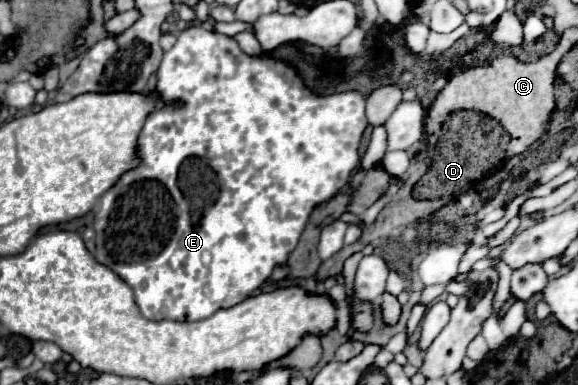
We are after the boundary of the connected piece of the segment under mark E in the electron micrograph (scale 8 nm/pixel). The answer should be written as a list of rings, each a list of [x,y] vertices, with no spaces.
[[[198,24],[182,30],[176,44],[168,52],[164,52],[156,78],[156,94],[162,98],[164,106],[150,112],[146,118],[146,124],[140,132],[136,146],[136,154],[140,158],[138,166],[122,174],[118,184],[104,192],[104,196],[100,198],[100,204],[94,214],[96,260],[114,270],[134,290],[136,304],[144,318],[196,322],[212,316],[220,308],[236,306],[238,302],[246,300],[254,290],[258,290],[276,266],[286,264],[290,252],[296,248],[300,240],[302,230],[306,228],[312,210],[320,202],[328,202],[330,198],[334,198],[348,184],[356,166],[360,166],[358,148],[362,132],[368,126],[364,114],[366,98],[358,90],[320,96],[304,84],[304,78],[288,62],[276,60],[266,54],[250,56],[242,52],[242,48],[232,36],[210,32],[206,28],[200,28]]]

